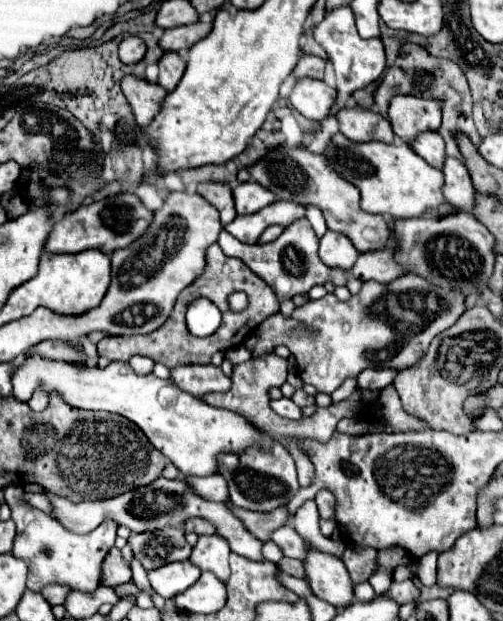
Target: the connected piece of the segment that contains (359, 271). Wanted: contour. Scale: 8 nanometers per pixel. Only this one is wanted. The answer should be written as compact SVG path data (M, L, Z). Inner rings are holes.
M392 241L391 247L382 250L370 250L358 256L356 264L352 266L352 274L366 282L376 280L380 284L388 284L394 278L404 274L404 268L394 262L396 244Z

